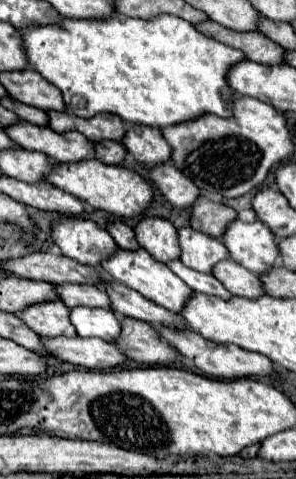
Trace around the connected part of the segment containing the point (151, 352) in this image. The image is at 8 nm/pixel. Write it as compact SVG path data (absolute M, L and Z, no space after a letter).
M123 319L121 321L121 335L115 341L119 349L133 361L145 363L145 365L173 365L179 353L175 347L171 347L167 341L159 337L155 327L149 323L143 323L139 319Z

